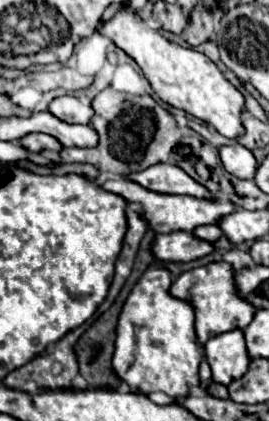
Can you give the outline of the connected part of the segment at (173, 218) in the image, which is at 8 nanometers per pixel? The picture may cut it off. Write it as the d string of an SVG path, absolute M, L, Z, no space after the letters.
M109 179L103 183L103 189L121 195L127 201L143 203L143 219L149 221L149 227L155 233L171 233L171 231L193 231L201 225L219 223L225 215L235 211L235 205L231 201L217 201L217 199L195 199L187 195L161 195L143 189L141 185L127 181L127 179Z

